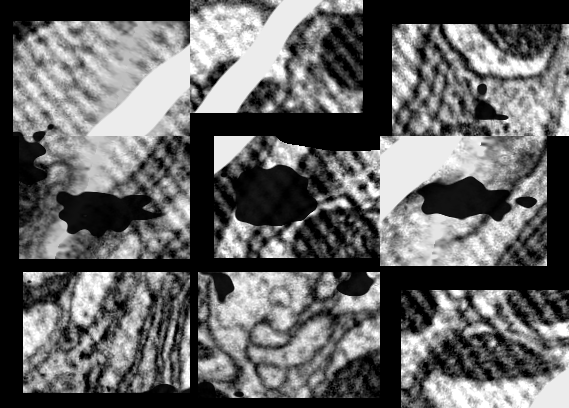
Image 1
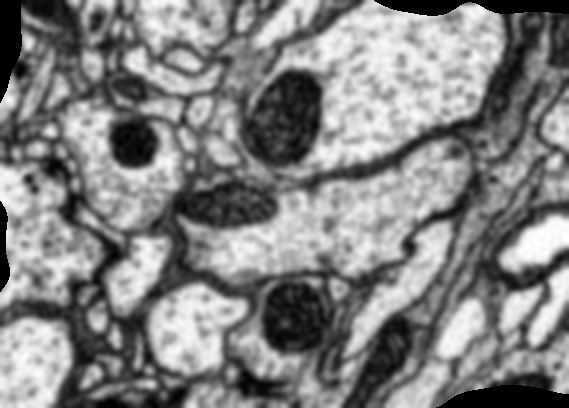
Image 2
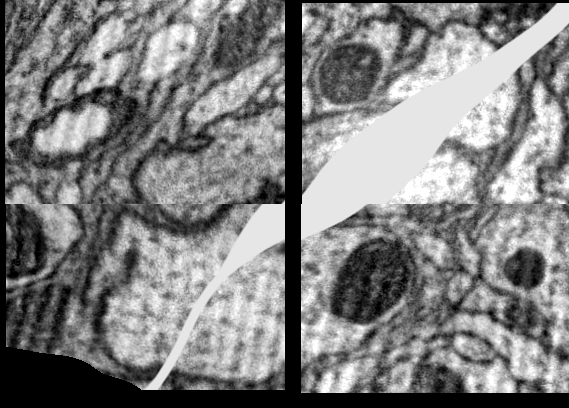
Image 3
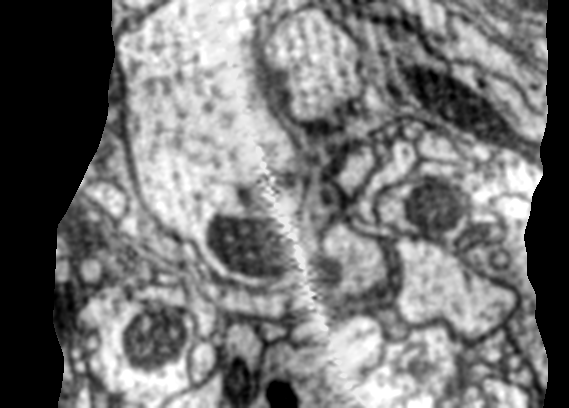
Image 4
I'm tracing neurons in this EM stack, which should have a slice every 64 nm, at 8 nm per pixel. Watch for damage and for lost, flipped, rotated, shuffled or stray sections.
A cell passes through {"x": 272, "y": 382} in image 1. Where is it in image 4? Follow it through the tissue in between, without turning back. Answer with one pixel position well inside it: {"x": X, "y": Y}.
{"x": 271, "y": 331}

